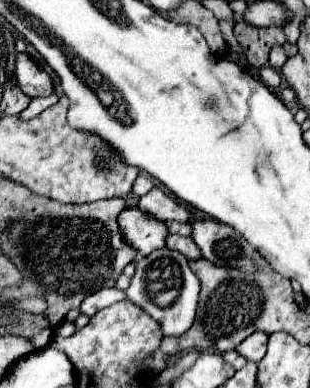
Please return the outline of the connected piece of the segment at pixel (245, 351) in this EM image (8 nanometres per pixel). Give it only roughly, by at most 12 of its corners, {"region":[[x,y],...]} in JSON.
{"region":[[253,332],[237,346],[237,352],[251,362],[265,356],[265,332]]}

